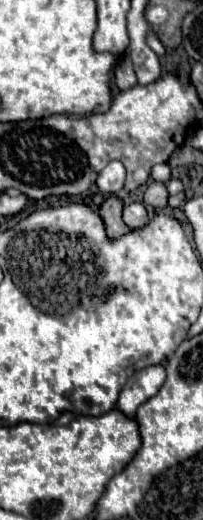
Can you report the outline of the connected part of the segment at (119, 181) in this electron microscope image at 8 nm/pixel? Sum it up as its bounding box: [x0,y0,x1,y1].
[98,162,126,194]

